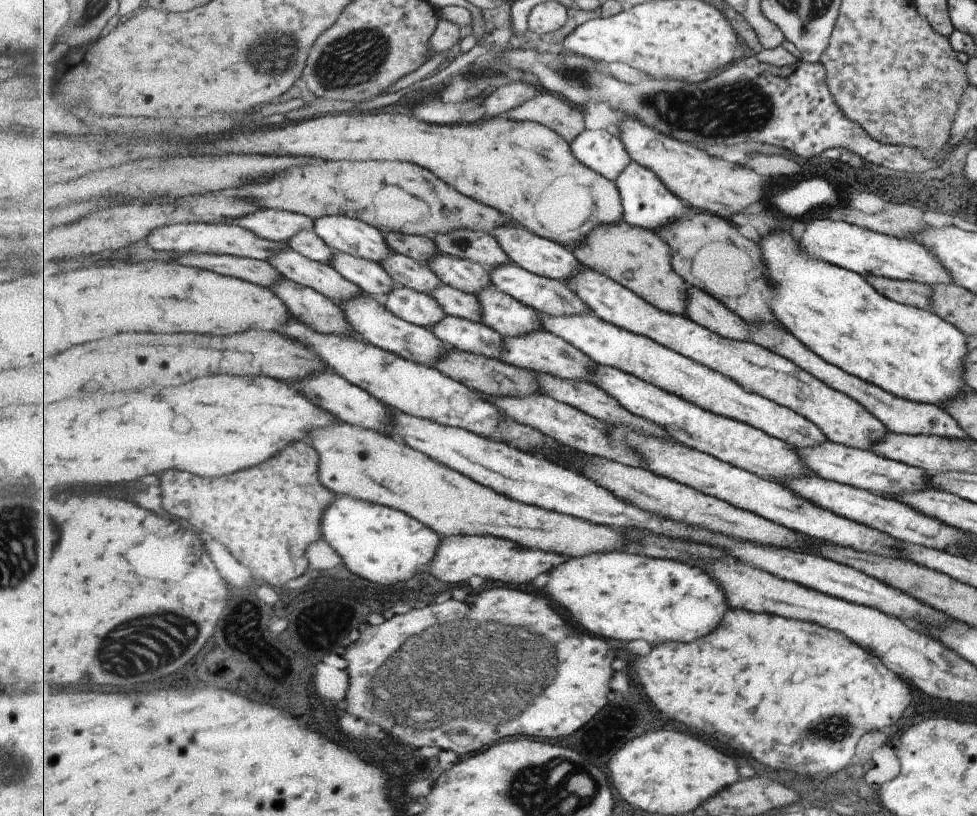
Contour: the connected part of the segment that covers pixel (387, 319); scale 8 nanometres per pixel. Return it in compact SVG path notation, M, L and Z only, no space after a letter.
M368 292L359 294L359 296L351 298L349 302L343 302L340 306L345 312L347 322L351 324L349 332L355 330L363 340L383 350L393 352L401 358L413 360L413 362L429 366L429 368L435 368L435 364L441 360L441 356L450 351L451 347L443 342L432 329L407 322L405 319L395 316L382 301L382 298L374 294Z

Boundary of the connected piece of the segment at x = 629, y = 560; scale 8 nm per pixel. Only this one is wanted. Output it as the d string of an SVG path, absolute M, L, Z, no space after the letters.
M603 552L587 556L571 558L565 564L555 566L548 575L544 575L541 582L545 595L555 606L563 608L575 624L587 628L593 636L601 636L607 640L647 640L649 644L661 642L691 642L701 636L713 632L719 622L723 620L727 608L725 590L707 574L703 568L693 566L687 561L662 559L628 552Z

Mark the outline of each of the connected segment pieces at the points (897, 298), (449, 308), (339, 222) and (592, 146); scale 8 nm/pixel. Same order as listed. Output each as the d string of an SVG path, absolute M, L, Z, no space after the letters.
M864 276L869 286L889 300L929 311L931 288L915 281L893 280L876 276Z
M443 283L441 288L433 290L433 294L430 295L438 300L447 315L471 320L471 322L481 322L483 318L481 316L483 306L476 294L463 292Z
M327 215L314 224L314 231L335 251L380 265L394 253L384 232L365 221L350 216Z
M585 129L573 140L572 149L587 168L612 181L616 181L633 161L623 140L605 129Z

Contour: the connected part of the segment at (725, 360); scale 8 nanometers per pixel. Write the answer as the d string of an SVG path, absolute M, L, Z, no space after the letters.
M585 265L575 278L566 282L577 292L581 300L585 300L585 304L593 313L605 322L648 336L659 344L736 380L749 392L757 393L799 412L809 422L813 422L825 434L827 441L833 444L869 451L873 442L881 440L889 432L875 416L871 416L863 406L857 404L857 401L837 392L836 389L829 388L799 368L792 360L779 356L760 344L725 338L689 316L669 314L653 306L636 292L625 288L625 285L609 278L604 272L595 272L593 268L587 268Z

